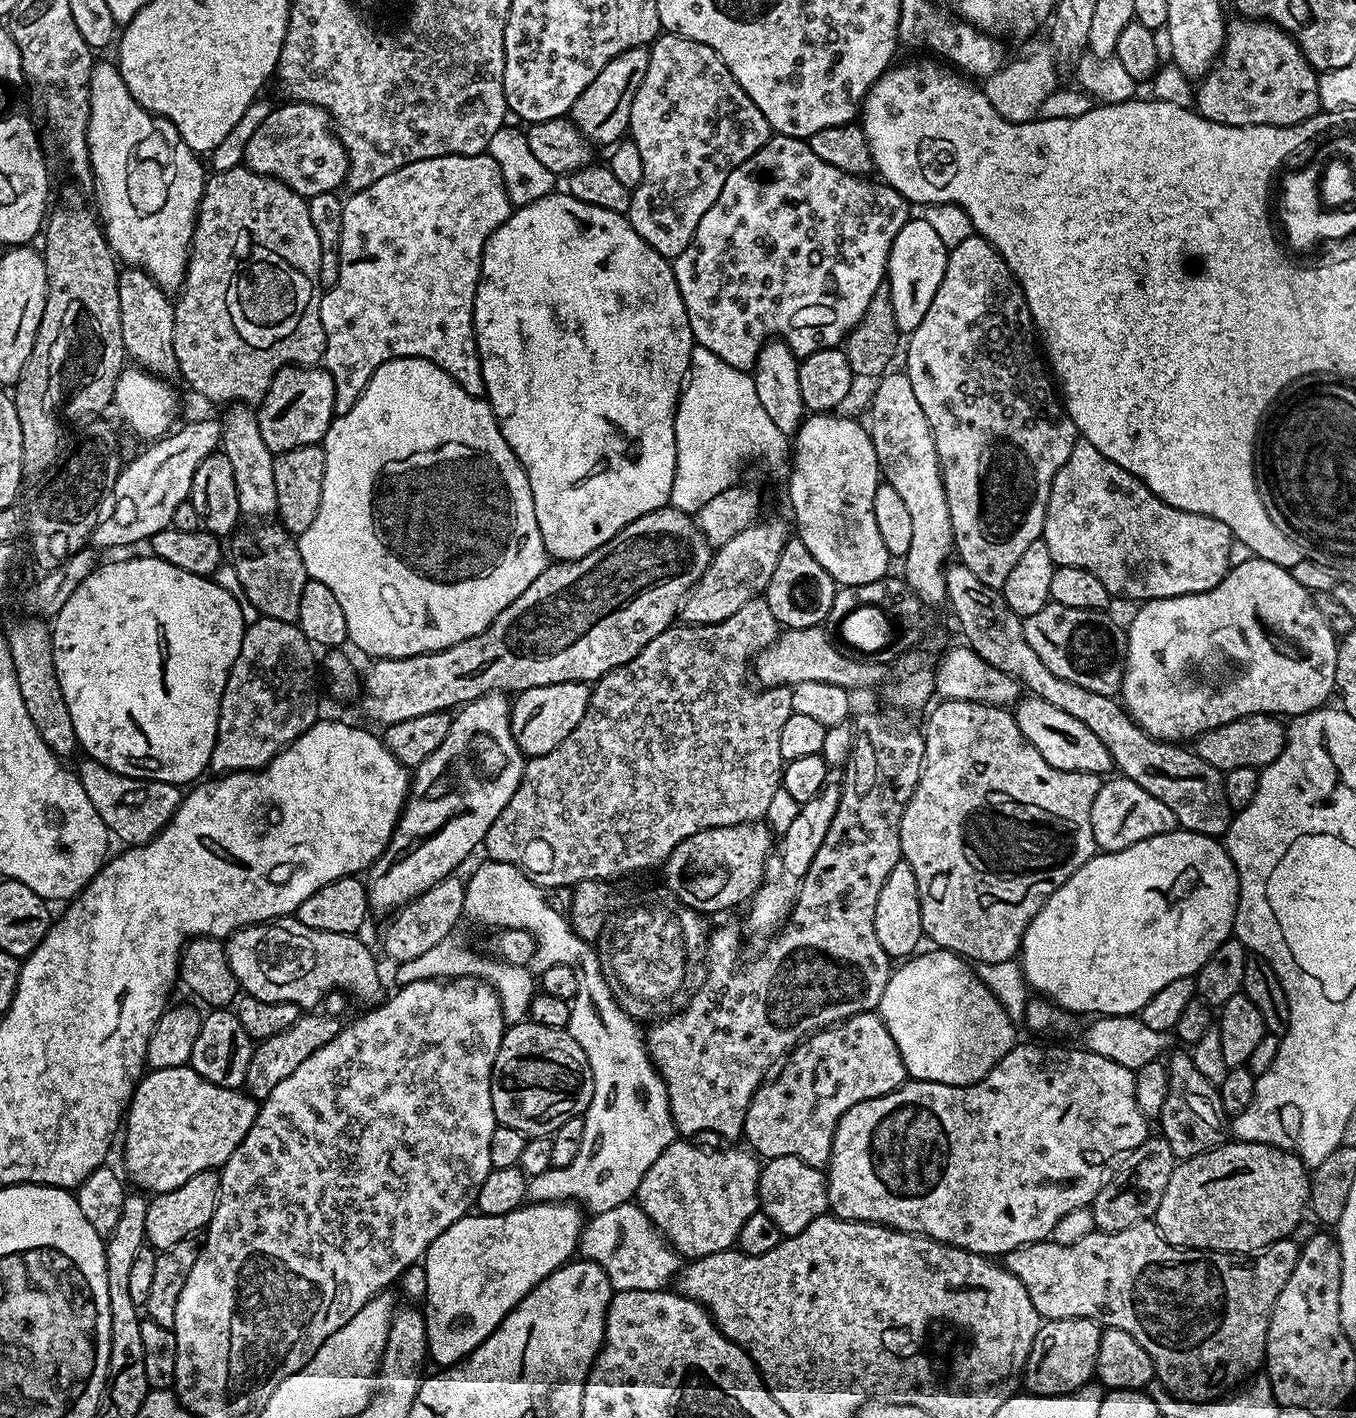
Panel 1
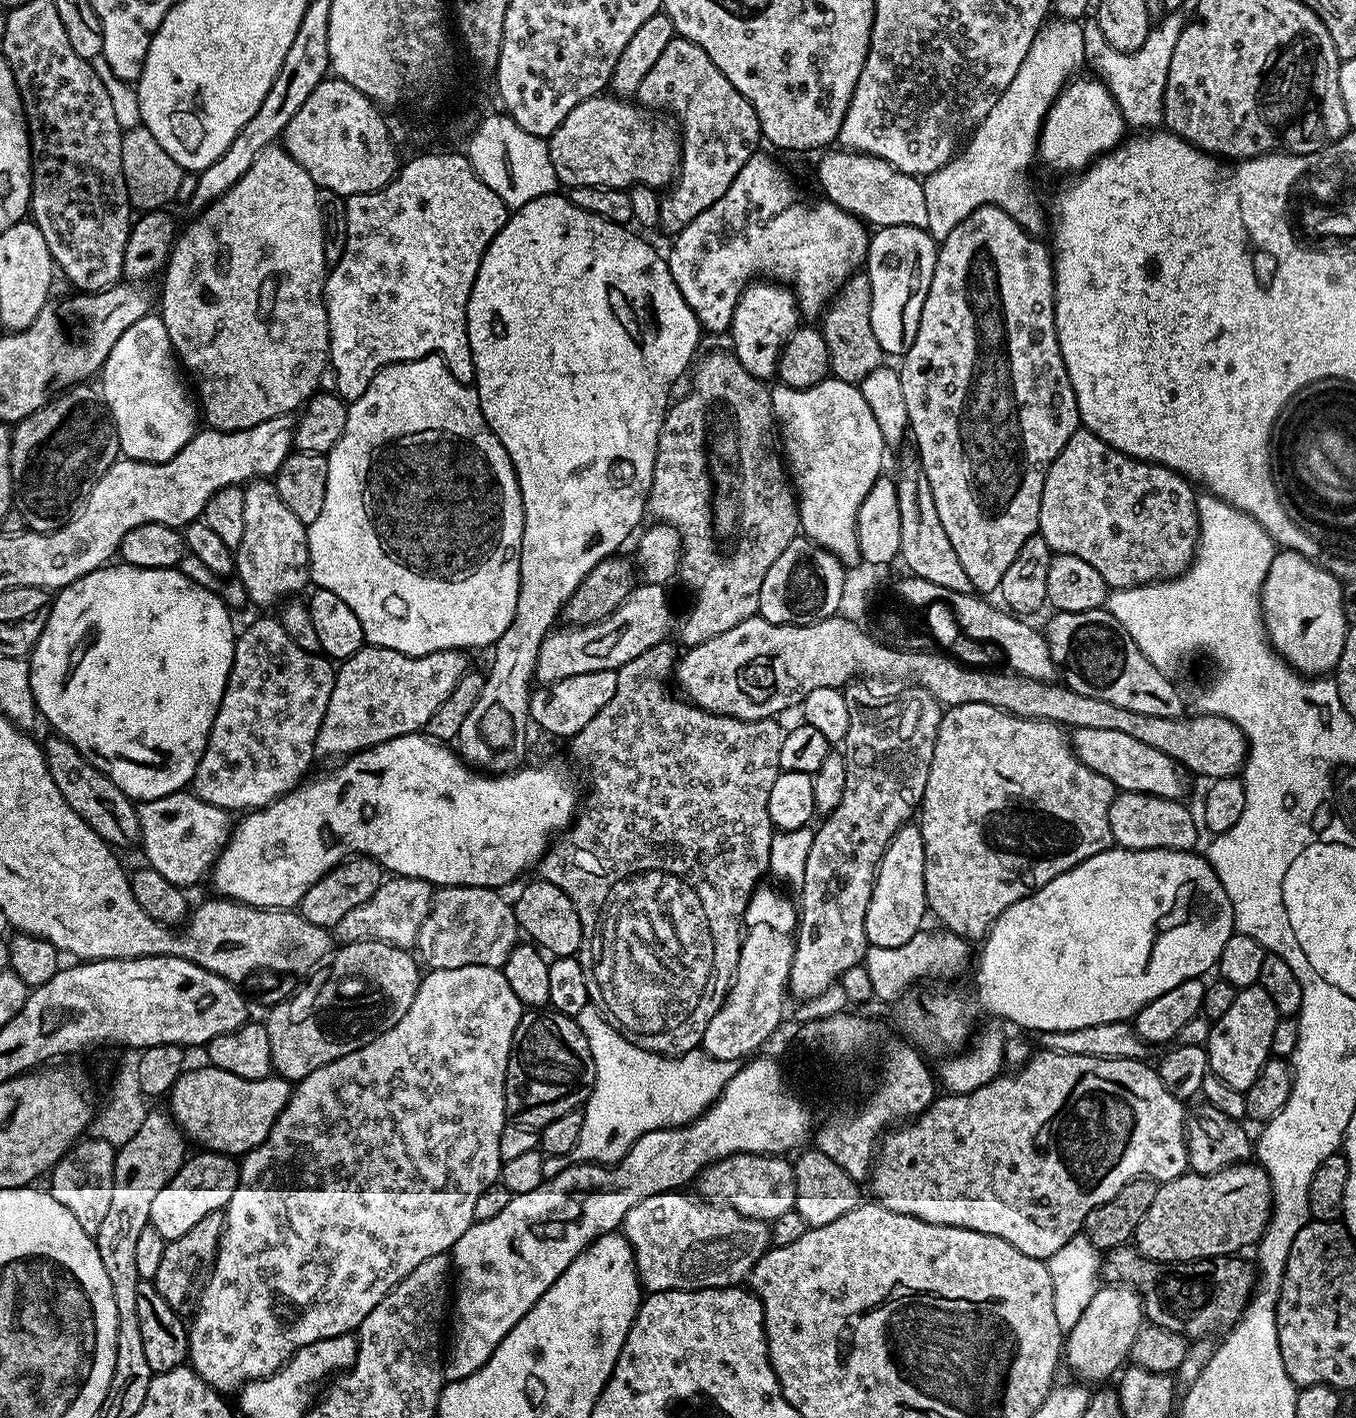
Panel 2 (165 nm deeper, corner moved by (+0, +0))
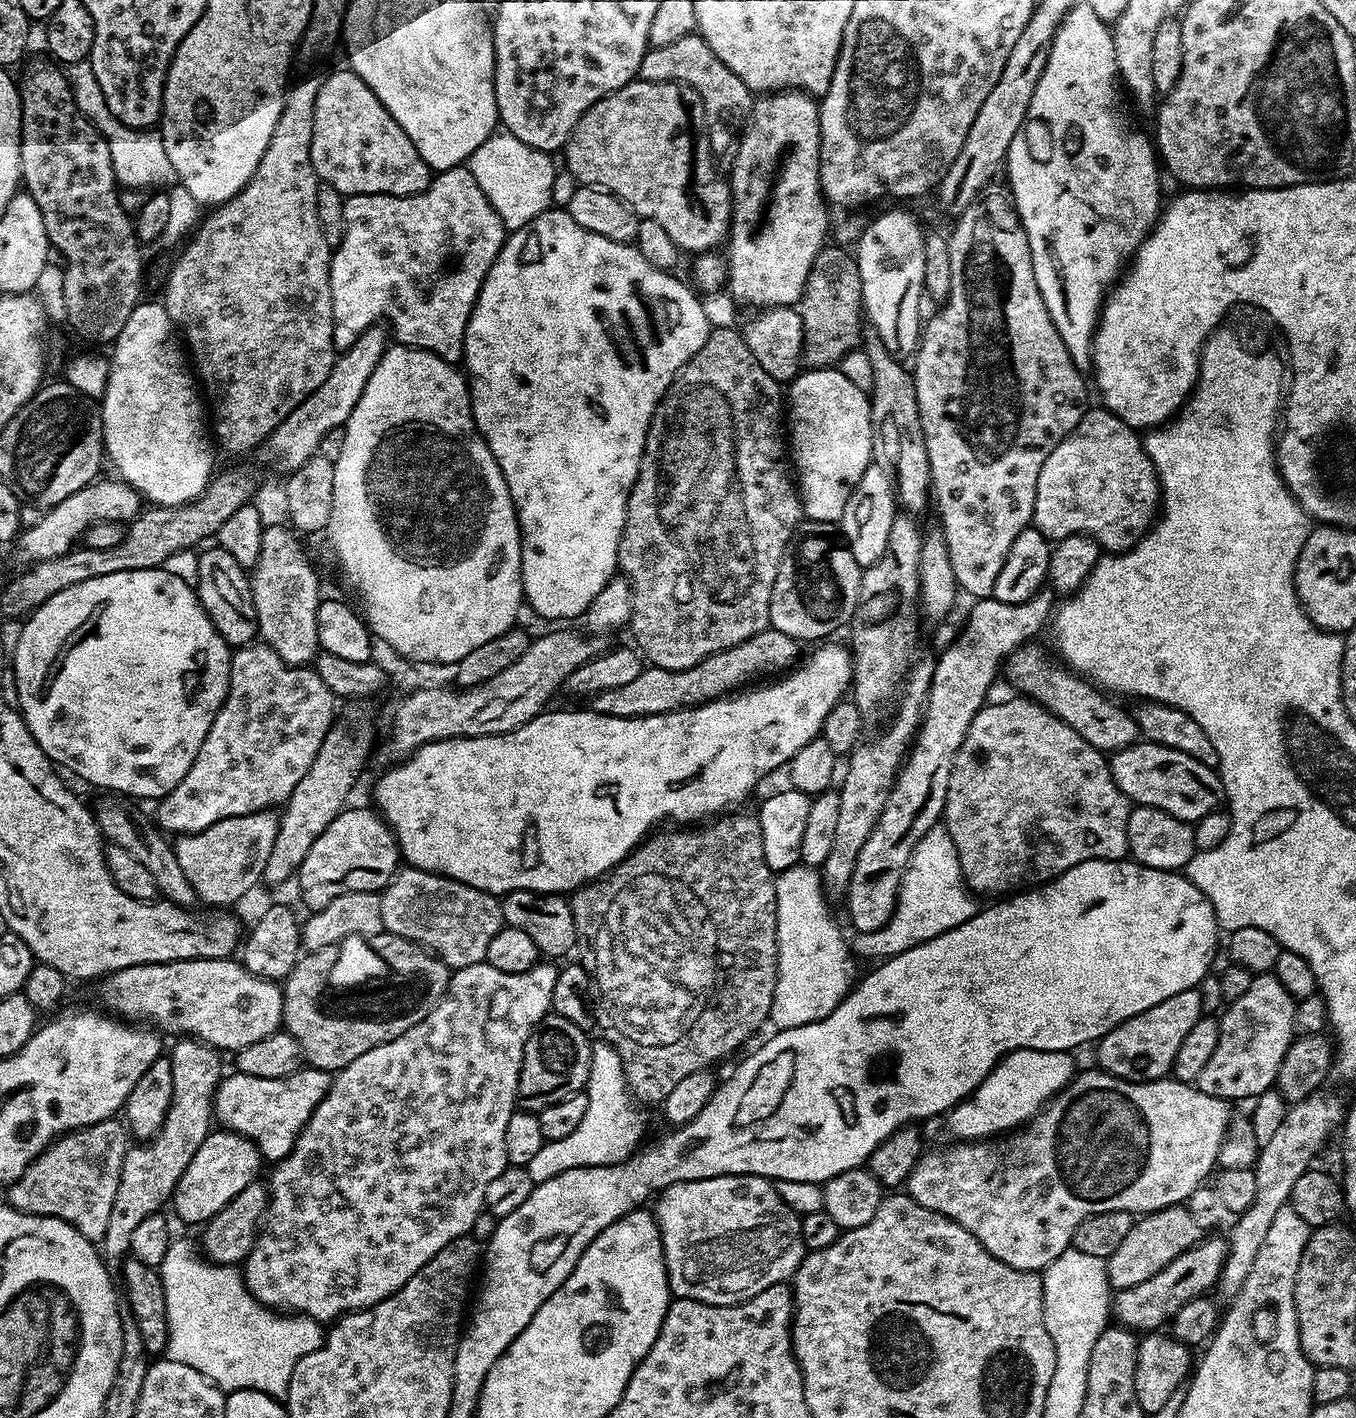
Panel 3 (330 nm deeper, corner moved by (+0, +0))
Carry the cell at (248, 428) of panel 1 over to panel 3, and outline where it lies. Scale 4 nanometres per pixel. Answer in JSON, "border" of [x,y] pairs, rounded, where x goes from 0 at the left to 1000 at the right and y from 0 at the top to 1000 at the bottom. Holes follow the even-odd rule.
{"border":[[[198,369],[195,372],[193,389],[190,396],[184,401],[189,442],[191,451],[199,455],[210,467],[227,470],[232,466],[236,457],[233,444],[237,422],[236,409],[221,384],[222,379],[215,372],[207,370]]]}

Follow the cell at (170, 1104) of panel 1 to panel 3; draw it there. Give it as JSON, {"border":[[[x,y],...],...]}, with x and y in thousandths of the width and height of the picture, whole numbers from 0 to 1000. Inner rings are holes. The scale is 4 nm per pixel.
{"border":[[[222,752],[216,759],[211,760],[184,760],[176,757],[166,758],[159,767],[159,775],[158,776],[159,792],[163,796],[175,798],[176,801],[181,801],[182,804],[189,806],[189,810],[192,812],[192,816],[199,817],[203,819],[211,817],[214,814],[217,805],[221,801],[222,797],[226,794],[229,786],[237,777],[239,771],[243,769],[245,759],[240,757],[237,753]]]}

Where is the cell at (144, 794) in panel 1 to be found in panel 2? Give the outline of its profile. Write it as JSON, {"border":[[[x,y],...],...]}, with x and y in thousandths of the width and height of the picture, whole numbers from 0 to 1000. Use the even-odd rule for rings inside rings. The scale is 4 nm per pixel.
{"border":[[[133,557],[128,560],[122,560],[122,563],[114,563],[105,565],[101,569],[102,580],[103,580],[103,594],[103,597],[106,598],[106,604],[108,611],[117,614],[122,622],[128,622],[132,626],[141,627],[141,623],[145,623],[147,620],[153,618],[156,616],[162,601],[168,595],[168,590],[171,589],[173,583],[172,576],[168,571],[155,568],[155,566],[149,566],[144,559],[141,557]]]}

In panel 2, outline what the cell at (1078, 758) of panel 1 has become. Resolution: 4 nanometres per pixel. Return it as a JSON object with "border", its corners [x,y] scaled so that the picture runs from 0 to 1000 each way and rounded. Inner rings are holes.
{"border":[[[803,513],[793,514],[790,517],[789,524],[799,539],[813,546],[813,549],[819,549],[820,554],[825,558],[848,560],[861,564],[870,564],[872,562],[874,545],[867,537],[857,532],[857,529],[851,529],[851,526],[838,523],[825,515]]]}

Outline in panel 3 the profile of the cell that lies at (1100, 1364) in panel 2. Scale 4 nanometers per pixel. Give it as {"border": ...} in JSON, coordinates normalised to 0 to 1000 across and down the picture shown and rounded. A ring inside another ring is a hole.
{"border":[[[886,874],[878,882],[875,882],[869,887],[864,889],[851,901],[845,901],[845,904],[839,904],[839,907],[825,909],[819,917],[819,927],[823,928],[827,934],[846,941],[858,937],[875,921],[875,918],[883,916],[884,914],[893,912],[897,907],[901,893],[906,886],[906,875]]]}

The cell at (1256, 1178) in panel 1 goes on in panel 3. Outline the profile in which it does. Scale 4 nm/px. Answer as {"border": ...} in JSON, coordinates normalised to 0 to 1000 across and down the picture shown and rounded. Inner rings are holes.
{"border":[[[873,850],[858,852],[841,857],[836,862],[833,870],[830,870],[829,875],[824,878],[824,882],[822,882],[822,884],[819,884],[816,889],[817,903],[821,909],[839,907],[839,904],[851,901],[851,898],[854,898],[854,896],[857,896],[864,889],[885,877],[885,863],[875,853]]]}

